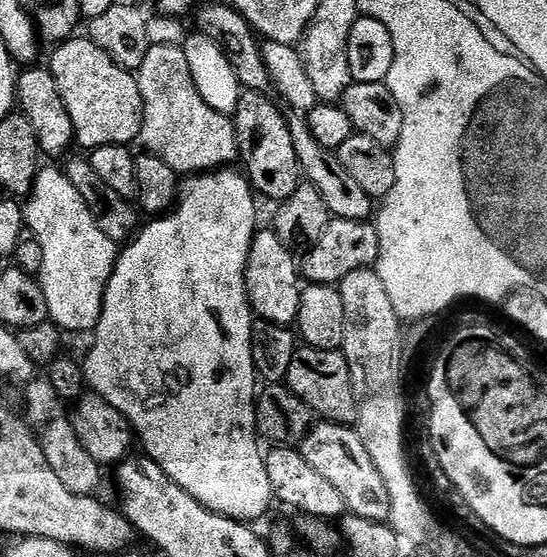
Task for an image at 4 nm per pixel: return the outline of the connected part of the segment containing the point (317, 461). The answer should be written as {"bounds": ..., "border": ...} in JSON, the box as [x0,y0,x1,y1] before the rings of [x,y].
{"bounds":[298,423,390,522],"border":[[[316,423],[299,442],[298,452],[326,483],[331,483],[342,495],[347,512],[354,517],[387,522],[390,515],[389,495],[374,461],[366,451],[359,432],[346,425]]]}

